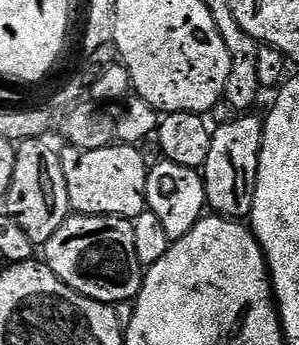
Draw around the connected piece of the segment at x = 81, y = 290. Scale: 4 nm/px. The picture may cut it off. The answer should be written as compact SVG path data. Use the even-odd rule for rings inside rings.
M69 215L68 220L58 226L58 234L42 245L43 263L66 282L70 290L86 298L113 306L135 301L144 285L145 269L141 268L134 250L132 226L133 221L117 216Z

